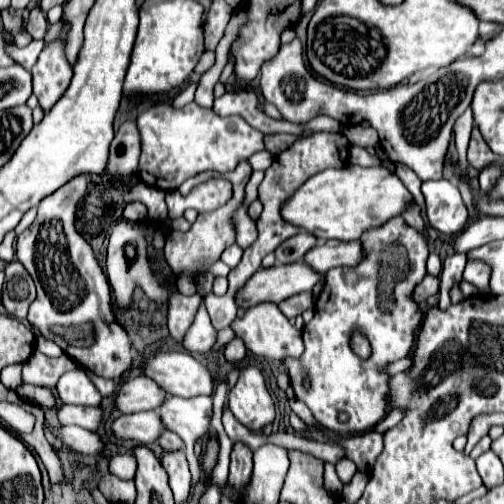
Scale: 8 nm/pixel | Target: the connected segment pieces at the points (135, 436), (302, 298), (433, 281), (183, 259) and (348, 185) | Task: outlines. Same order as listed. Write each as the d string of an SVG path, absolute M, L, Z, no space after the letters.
M135 412L129 416L121 416L113 422L113 432L117 438L133 440L137 444L151 444L161 438L165 432L165 424L159 412Z
M305 292L305 294L299 294L299 296L293 296L289 300L283 300L279 302L279 308L281 312L289 318L289 320L295 320L299 314L303 314L307 308L313 308L313 294L311 292Z
M425 276L423 282L415 288L415 302L423 304L429 296L439 294L441 290L441 278L439 276Z
M241 162L241 166L237 166L237 170L229 172L229 174L223 174L225 180L229 180L233 184L233 198L219 210L215 212L207 212L207 214L199 214L197 220L191 226L189 232L173 232L165 244L165 258L169 262L169 266L173 268L173 272L179 276L179 274L195 274L195 272L203 272L207 270L213 262L219 260L221 252L235 244L235 222L233 222L233 216L235 212L243 206L243 200L245 200L245 186L249 182L249 176L251 176L251 166L249 162Z
M347 164L343 168L327 168L311 176L295 194L285 202L283 218L323 240L359 240L369 228L379 228L395 216L401 216L413 204L411 192L403 186L401 178L387 166L361 168Z

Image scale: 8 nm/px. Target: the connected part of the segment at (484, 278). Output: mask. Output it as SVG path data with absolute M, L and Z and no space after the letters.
M469 260L465 266L463 280L471 282L477 286L477 290L487 290L489 288L489 278L491 278L491 268L483 260Z

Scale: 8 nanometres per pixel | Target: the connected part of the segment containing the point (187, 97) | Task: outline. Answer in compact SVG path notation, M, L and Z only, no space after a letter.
M193 82L193 84L189 84L175 100L173 100L173 106L175 108L183 108L185 104L189 104L191 100L193 100L193 92L195 92L195 86L197 86L197 82Z

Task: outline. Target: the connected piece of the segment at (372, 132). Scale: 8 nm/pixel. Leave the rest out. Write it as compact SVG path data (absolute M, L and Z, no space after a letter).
M345 126L343 130L341 130L345 136L347 136L347 140L351 142L351 144L355 144L355 146L375 146L377 142L379 142L379 134L377 134L377 130L375 128L361 128L361 126Z

